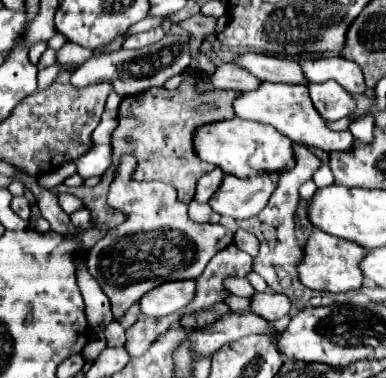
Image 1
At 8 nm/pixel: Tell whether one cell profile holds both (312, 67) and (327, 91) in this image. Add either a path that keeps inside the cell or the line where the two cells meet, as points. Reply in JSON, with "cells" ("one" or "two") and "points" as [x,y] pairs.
{"cells":"two","points":[[309,83],[322,83],[328,80],[333,80],[340,84],[340,86],[342,86],[344,90],[347,90],[353,96]]}

